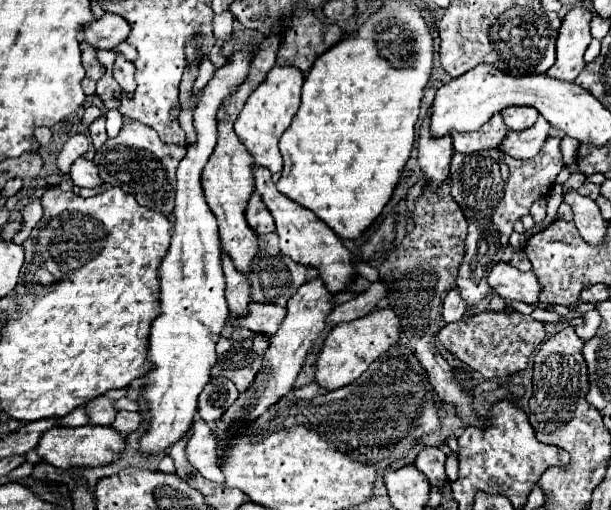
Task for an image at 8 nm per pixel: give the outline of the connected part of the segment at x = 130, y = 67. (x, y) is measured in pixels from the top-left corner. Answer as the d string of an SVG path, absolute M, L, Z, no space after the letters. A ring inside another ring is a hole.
M116 52L116 62L114 62L114 80L120 84L124 94L130 94L136 90L136 80L134 80L134 64L128 62L122 54Z

